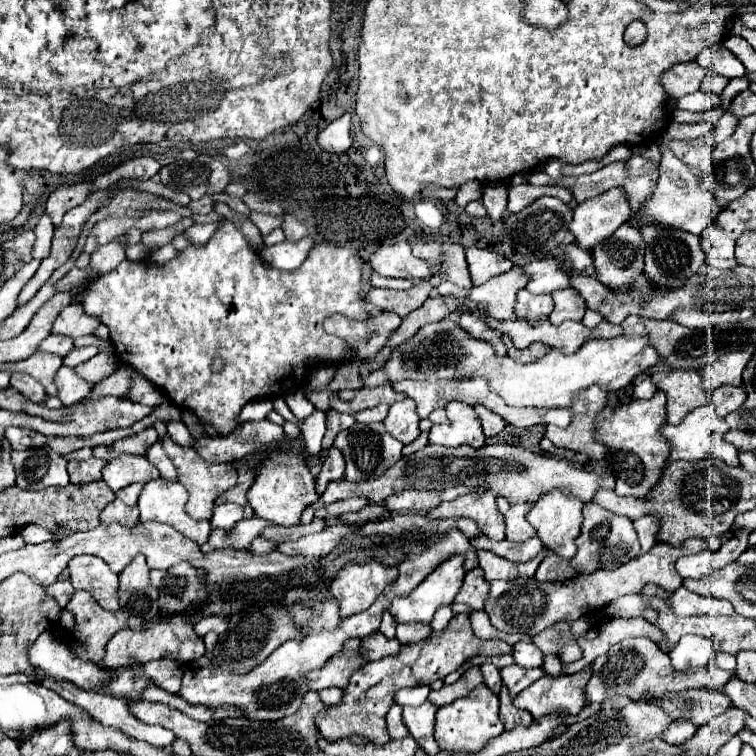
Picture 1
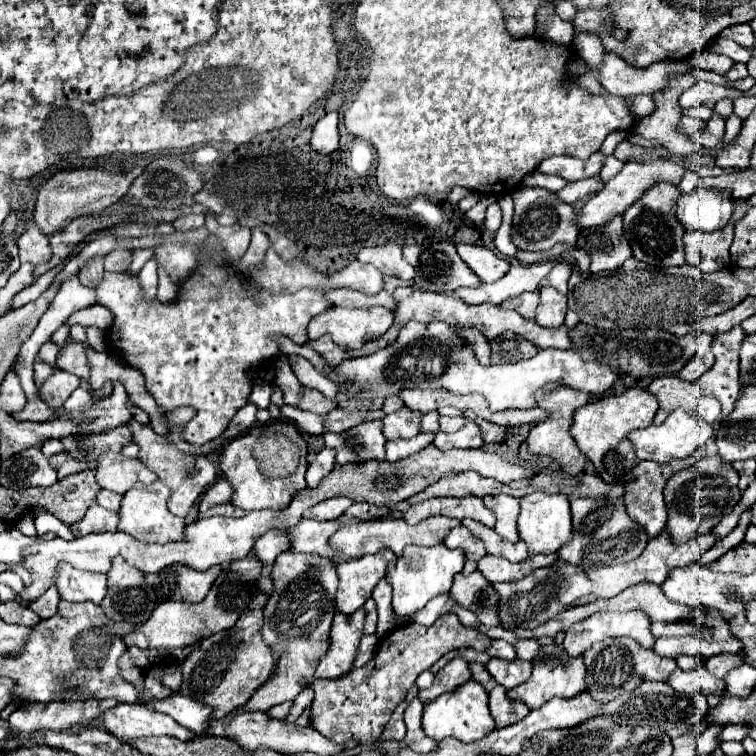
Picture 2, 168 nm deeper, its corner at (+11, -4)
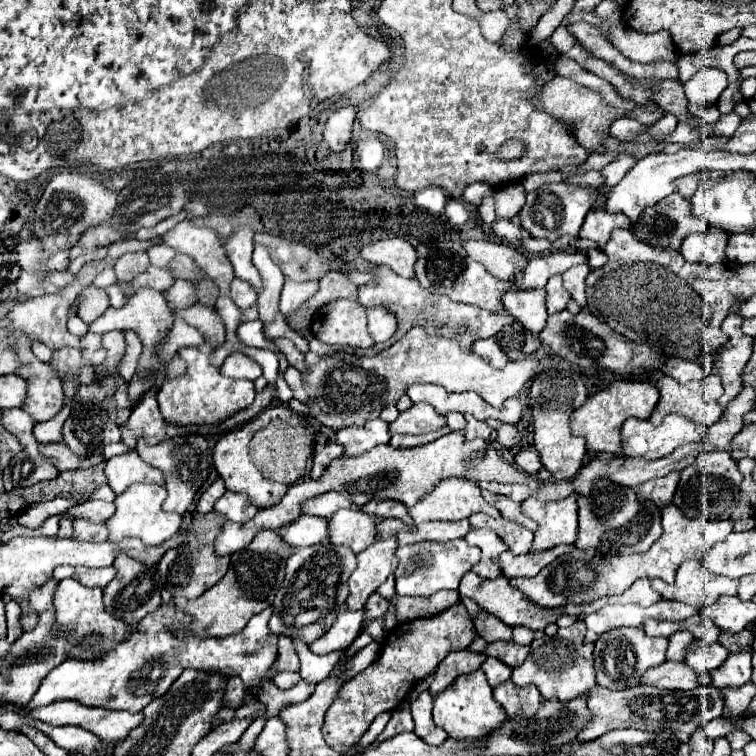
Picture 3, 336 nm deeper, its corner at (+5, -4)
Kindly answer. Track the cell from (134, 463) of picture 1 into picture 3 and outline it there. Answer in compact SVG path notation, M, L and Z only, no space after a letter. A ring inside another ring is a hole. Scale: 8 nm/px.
M136 452L108 458L106 460L106 478L108 478L108 484L114 490L114 494L122 494L134 482L164 484L162 472L148 466Z

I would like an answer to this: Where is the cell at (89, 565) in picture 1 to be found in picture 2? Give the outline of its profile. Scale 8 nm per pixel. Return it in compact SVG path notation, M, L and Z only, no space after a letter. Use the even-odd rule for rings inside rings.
M64 562L56 566L56 574L58 576L54 586L64 600L70 600L70 602L92 600L100 604L102 598L106 596L106 574L76 570Z

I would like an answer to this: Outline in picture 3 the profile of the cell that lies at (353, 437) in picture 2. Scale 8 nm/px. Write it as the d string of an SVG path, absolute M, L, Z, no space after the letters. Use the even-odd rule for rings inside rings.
M376 418L376 420L368 420L362 428L356 426L342 428L336 432L336 442L344 446L346 456L360 456L374 446L390 442L388 422Z

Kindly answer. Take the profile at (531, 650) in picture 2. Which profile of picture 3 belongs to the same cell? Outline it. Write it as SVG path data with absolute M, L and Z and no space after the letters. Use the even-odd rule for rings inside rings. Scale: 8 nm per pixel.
M518 626L514 628L514 642L516 644L522 644L522 646L530 646L534 640L534 632L530 628L524 628L524 626Z

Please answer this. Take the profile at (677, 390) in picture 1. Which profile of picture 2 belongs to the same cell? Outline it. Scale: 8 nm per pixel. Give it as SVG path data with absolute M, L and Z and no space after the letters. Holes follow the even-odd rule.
M658 376L652 380L648 390L658 398L658 412L654 416L654 424L662 424L670 412L676 408L686 410L692 416L698 416L698 400L704 398L702 388L692 382L684 382L678 376Z

